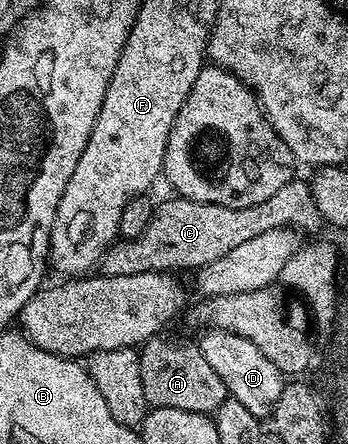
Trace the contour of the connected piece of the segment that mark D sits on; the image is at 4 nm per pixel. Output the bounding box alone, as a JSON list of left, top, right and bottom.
[200,329,284,419]

